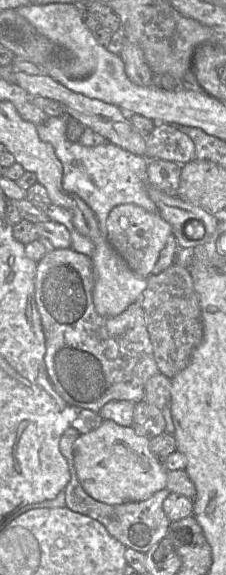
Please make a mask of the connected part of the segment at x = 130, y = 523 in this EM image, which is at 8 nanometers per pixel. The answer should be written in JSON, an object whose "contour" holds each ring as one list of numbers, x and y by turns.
{"contour":[[70,426,63,432,59,442,59,449,67,461,70,473,70,480,65,487,66,507,99,521,111,536,126,547,146,553,168,534,171,521,163,510,163,501,169,495,169,490,164,488,146,500,121,504,106,504,92,498,82,488,74,465,73,445,79,435]]}

